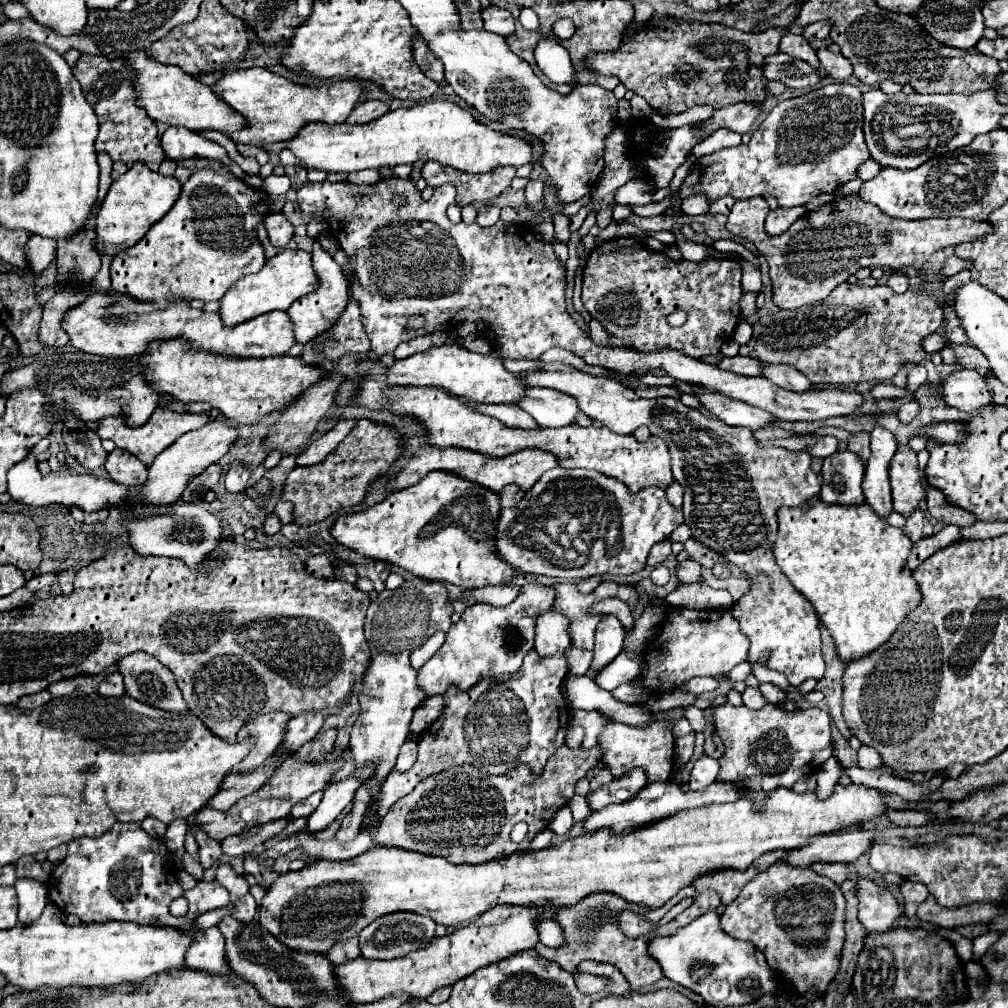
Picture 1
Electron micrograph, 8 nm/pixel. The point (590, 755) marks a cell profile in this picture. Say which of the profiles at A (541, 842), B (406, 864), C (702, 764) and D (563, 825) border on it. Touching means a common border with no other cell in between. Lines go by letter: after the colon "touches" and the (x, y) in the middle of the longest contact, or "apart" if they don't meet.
A: touches (535, 836)
B: touches (445, 857)
C: apart
D: touches (555, 813)

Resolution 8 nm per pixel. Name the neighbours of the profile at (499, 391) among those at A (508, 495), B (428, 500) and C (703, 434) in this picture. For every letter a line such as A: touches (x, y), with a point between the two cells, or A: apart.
A: apart
B: apart
C: touches (522, 379)

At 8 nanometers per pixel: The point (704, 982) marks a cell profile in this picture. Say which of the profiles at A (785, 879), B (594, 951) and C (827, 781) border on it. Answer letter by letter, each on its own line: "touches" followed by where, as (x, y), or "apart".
A: touches (747, 941)
B: touches (653, 958)
C: apart

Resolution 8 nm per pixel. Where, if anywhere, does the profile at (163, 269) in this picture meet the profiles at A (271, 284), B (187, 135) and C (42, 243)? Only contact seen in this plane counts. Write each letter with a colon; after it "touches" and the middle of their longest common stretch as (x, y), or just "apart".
A: touches (241, 277)
B: touches (232, 173)
C: apart

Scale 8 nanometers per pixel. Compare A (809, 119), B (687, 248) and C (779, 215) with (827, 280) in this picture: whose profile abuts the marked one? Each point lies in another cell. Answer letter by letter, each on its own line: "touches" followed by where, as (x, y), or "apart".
A: touches (749, 197)
B: apart
C: touches (785, 230)

